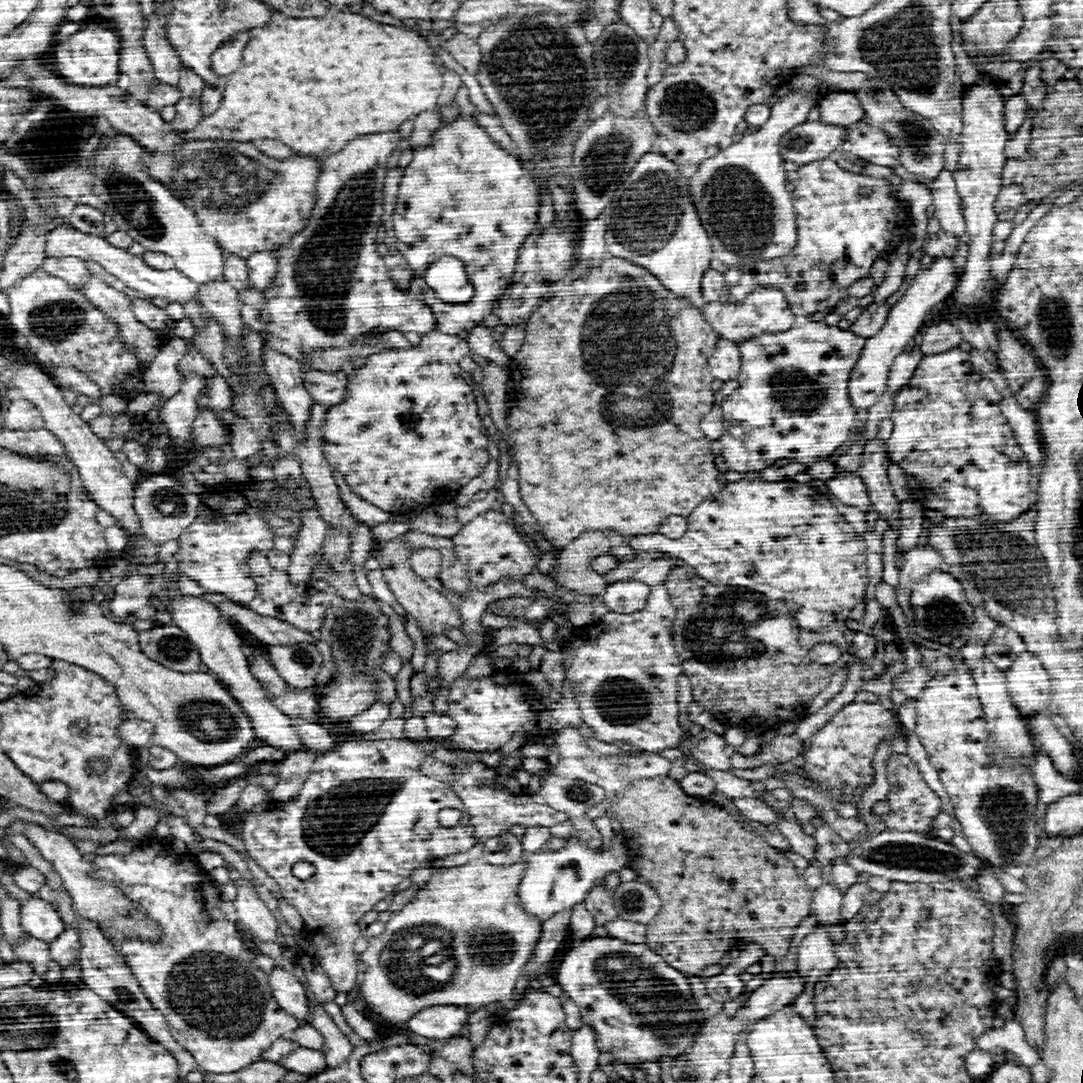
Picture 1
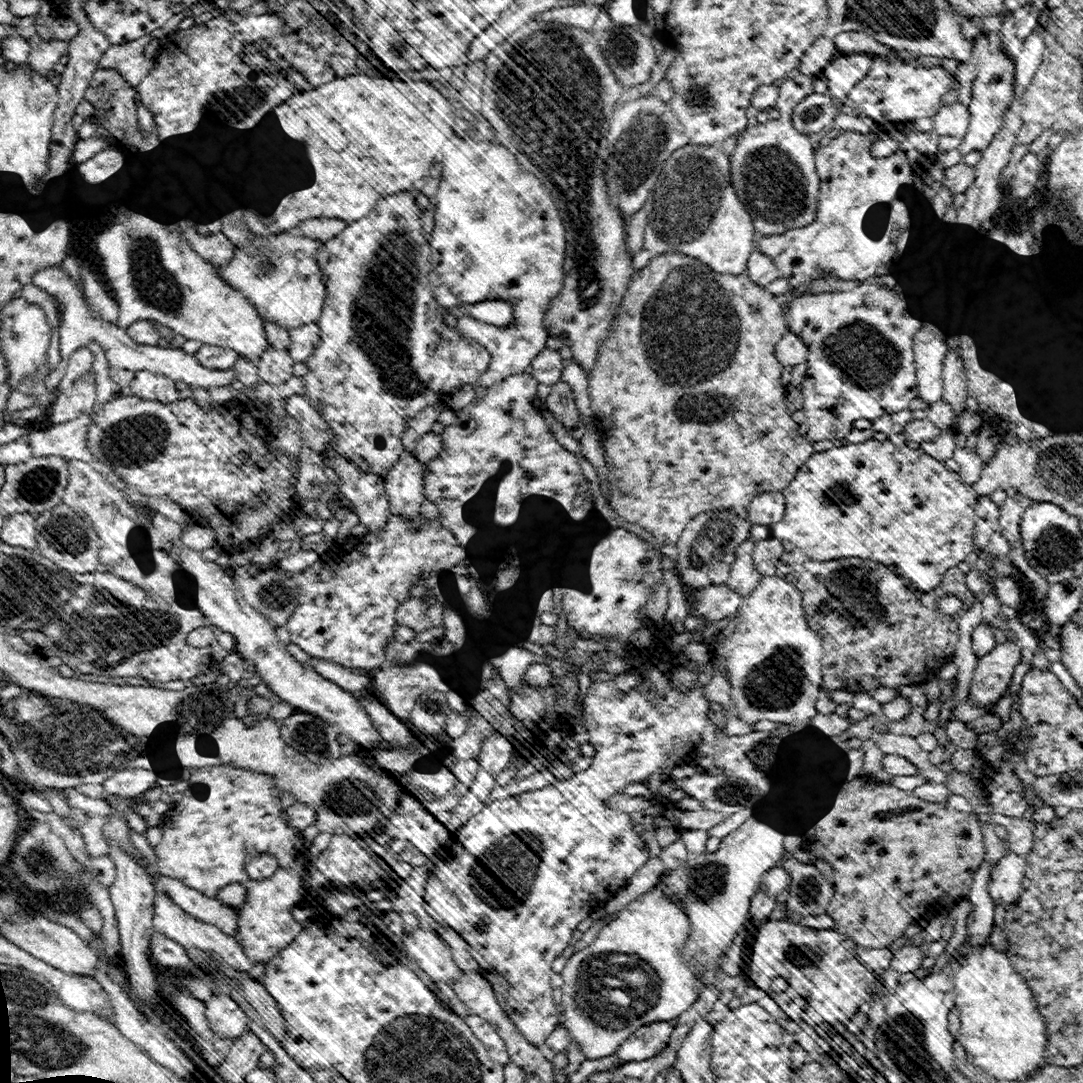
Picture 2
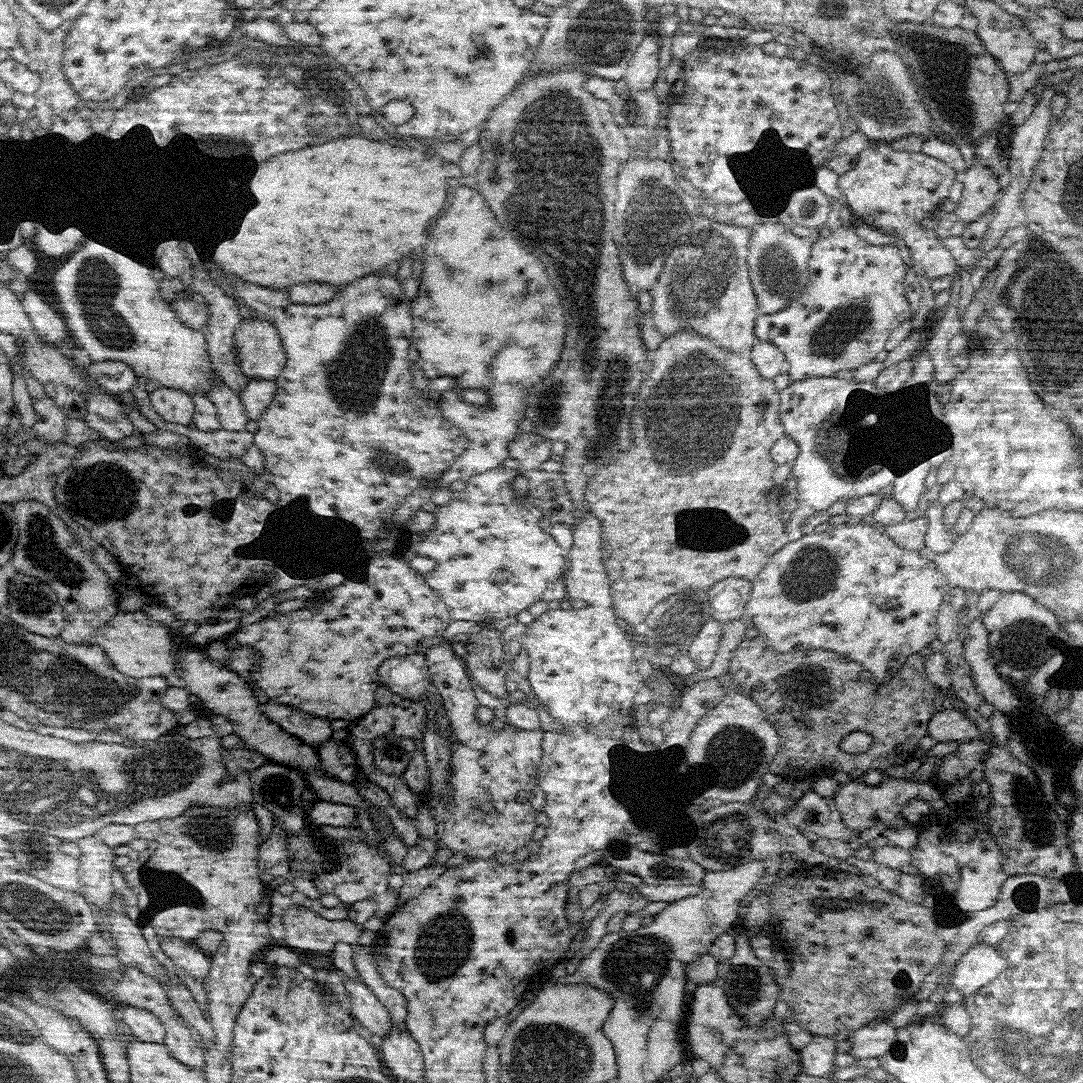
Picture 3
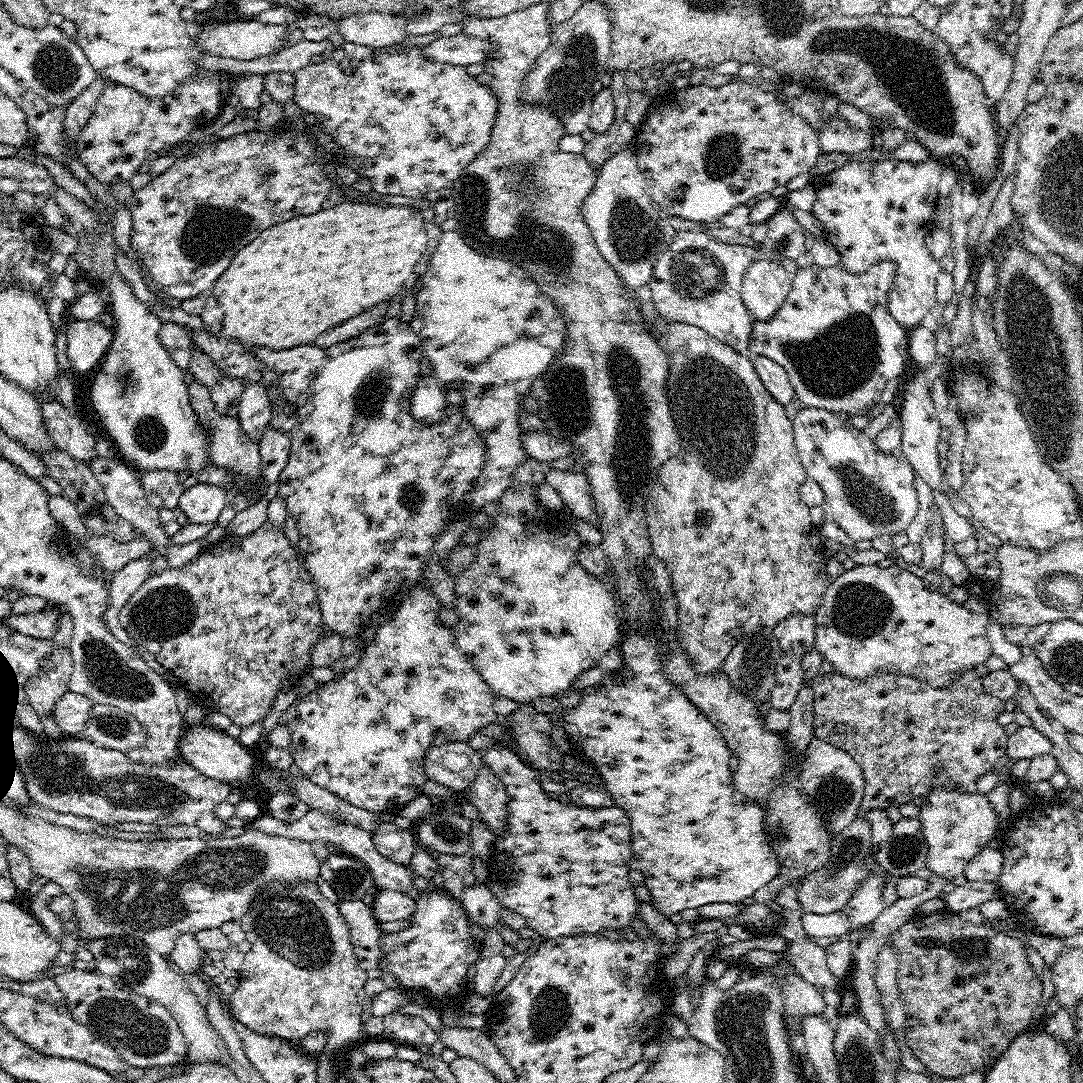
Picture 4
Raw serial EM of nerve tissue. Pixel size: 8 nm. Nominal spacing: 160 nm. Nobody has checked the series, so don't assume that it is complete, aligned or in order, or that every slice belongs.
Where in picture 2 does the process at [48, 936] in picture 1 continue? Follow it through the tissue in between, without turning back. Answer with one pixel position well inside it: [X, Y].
[227, 1019]

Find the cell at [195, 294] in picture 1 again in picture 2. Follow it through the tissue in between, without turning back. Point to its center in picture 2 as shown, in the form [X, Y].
[79, 326]

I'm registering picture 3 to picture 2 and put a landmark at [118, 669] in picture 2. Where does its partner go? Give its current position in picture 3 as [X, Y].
[87, 731]

